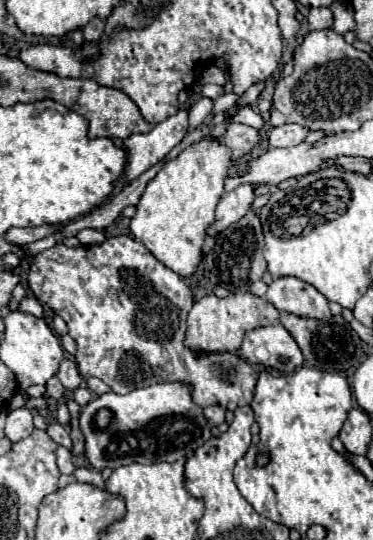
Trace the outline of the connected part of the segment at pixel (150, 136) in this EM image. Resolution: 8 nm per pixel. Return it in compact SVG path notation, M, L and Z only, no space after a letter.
M179 110L167 120L159 122L147 134L133 134L123 142L127 150L127 162L123 176L127 182L139 178L145 170L163 160L171 148L175 148L187 134L187 112Z

